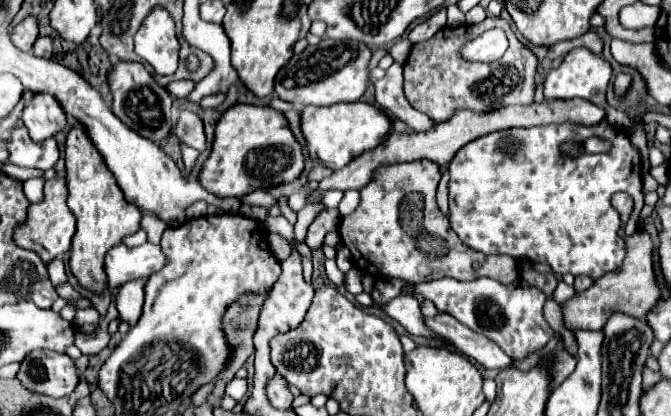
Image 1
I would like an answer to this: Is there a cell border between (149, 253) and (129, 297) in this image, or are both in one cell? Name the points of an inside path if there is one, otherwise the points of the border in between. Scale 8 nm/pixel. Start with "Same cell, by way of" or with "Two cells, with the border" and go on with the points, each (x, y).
Two cells, with the border (121, 287), (124, 284), (126, 284), (126, 282), (138, 278), (147, 279)

